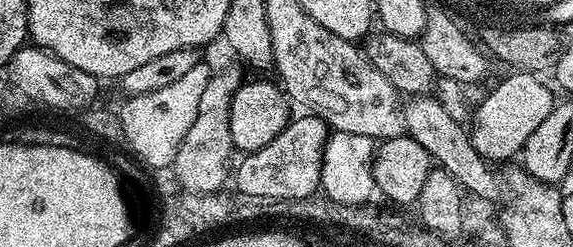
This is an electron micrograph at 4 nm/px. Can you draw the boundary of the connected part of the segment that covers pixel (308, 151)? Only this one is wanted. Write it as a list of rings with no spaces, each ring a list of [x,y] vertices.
[[[305,112],[302,118],[294,117],[289,125],[267,144],[258,150],[248,151],[241,163],[235,166],[235,190],[246,196],[271,197],[274,200],[293,201],[314,197],[321,190],[321,161],[325,151],[325,141],[330,129],[322,118]]]

